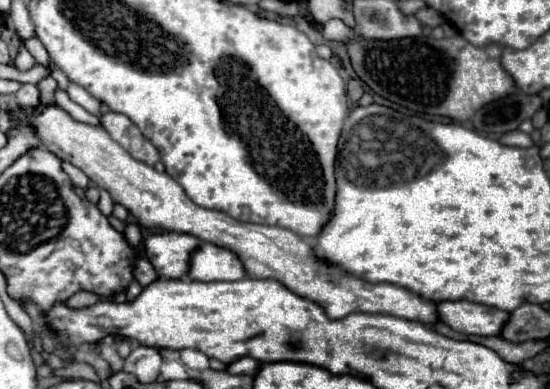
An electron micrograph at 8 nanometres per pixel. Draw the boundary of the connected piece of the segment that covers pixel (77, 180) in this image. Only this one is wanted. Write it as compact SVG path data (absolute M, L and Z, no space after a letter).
M63 163L63 169L65 169L65 173L71 177L71 181L77 185L77 187L81 187L81 189L85 189L87 185L89 185L89 177L79 169L79 167L75 167L75 165L71 165L71 163Z

